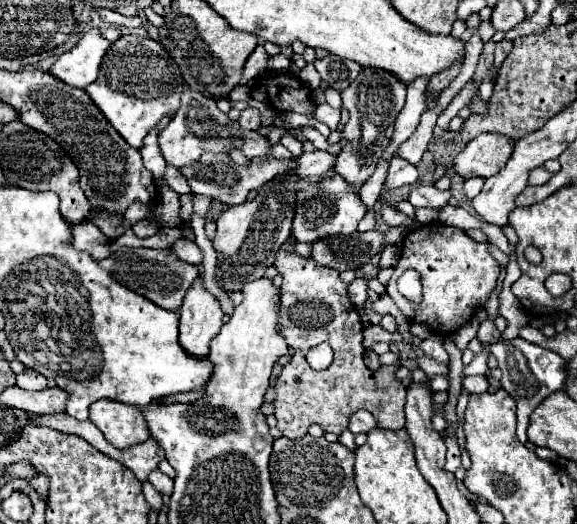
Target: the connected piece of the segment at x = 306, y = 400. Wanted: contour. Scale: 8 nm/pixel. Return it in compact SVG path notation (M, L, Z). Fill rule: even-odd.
M290 242L282 244L280 252L276 254L276 262L274 262L274 266L278 268L278 272L284 278L284 282L282 282L282 302L280 302L280 330L284 332L288 346L294 348L292 362L282 368L280 376L274 382L276 400L272 404L274 404L274 416L278 418L278 430L286 438L300 438L308 432L310 424L318 424L324 432L342 434L348 428L350 416L360 408L368 410L376 418L380 428L390 428L390 430L404 428L406 388L402 386L402 382L396 380L395 373L398 367L391 365L370 370L364 364L362 322L360 322L360 316L358 316L350 296L348 296L346 284L340 280L340 276L334 268L318 266L310 258L300 258L300 256L292 254L292 250L294 250L294 244L290 244ZM322 342L328 342L332 346L334 362L326 370L312 370L308 360L306 360L306 354L312 346L322 344Z

